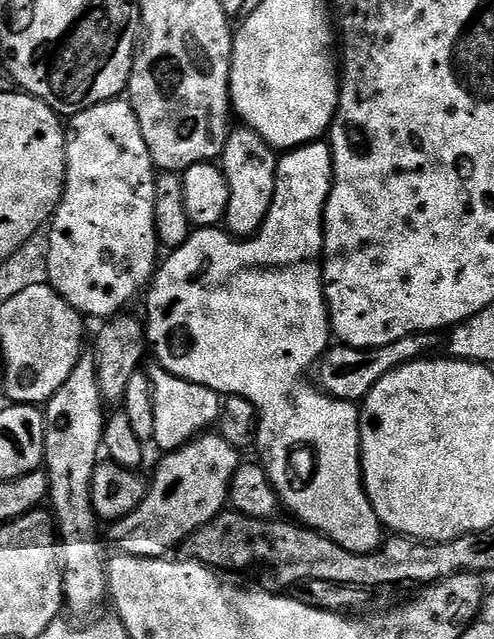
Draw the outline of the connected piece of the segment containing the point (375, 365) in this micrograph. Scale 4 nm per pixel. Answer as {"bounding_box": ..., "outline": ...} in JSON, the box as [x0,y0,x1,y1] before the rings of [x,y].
{"bounding_box":[314,332,441,404],"outline":[[[429,332],[402,336],[402,340],[394,340],[394,344],[382,344],[378,348],[366,348],[365,350],[343,344],[332,344],[314,367],[314,382],[331,398],[360,404],[374,388],[374,384],[378,384],[378,380],[382,380],[382,376],[390,376],[390,372],[394,372],[398,367],[404,366],[408,362],[419,362],[421,358],[431,355],[435,351],[432,349],[439,342],[441,345],[441,335]]]}

